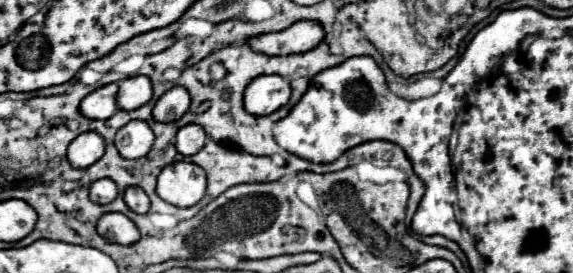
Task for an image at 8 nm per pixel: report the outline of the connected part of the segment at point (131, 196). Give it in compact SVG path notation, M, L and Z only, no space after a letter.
M130 186L126 188L124 194L124 202L128 204L128 208L136 214L146 214L150 210L150 198L148 194L144 194L144 190L140 190L138 186Z

